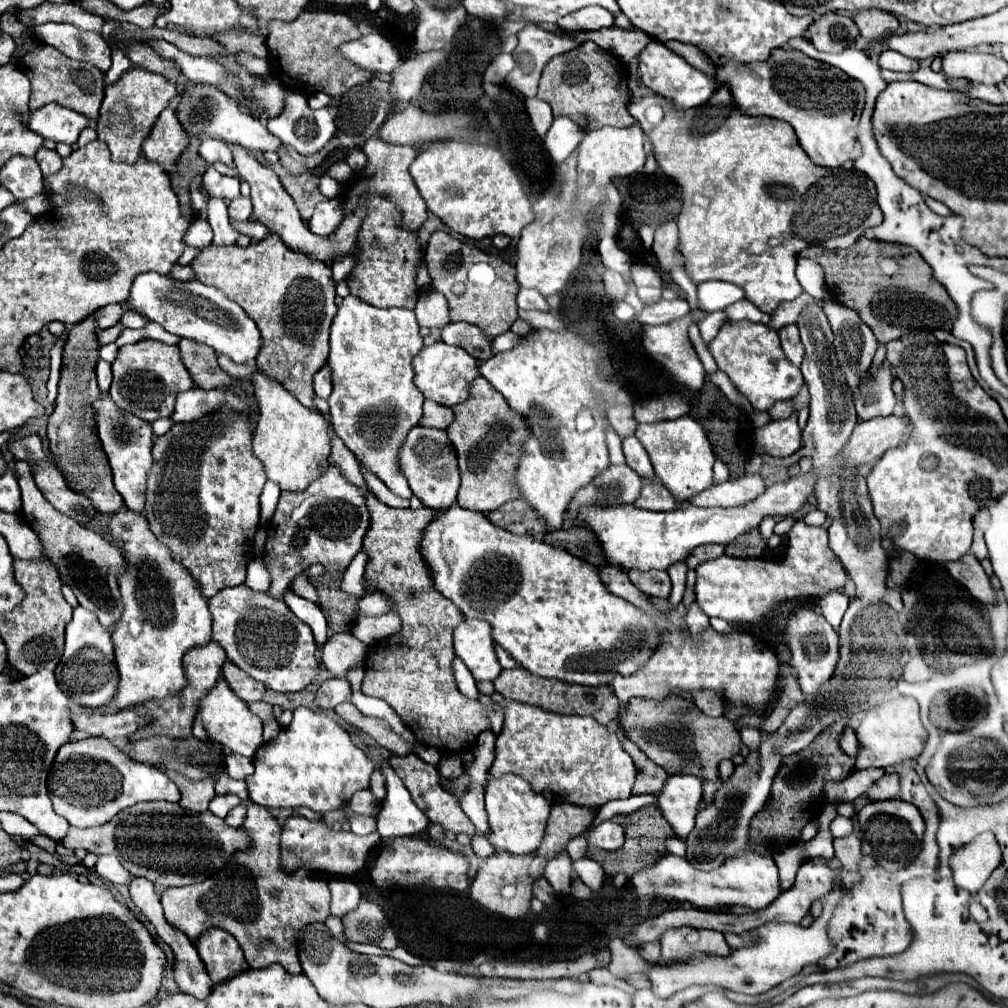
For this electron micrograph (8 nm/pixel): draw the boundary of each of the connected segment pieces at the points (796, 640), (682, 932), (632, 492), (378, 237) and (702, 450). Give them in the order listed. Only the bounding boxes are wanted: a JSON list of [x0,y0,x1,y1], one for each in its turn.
[[789,615,839,695],[661,927,731,963],[573,465,643,507],[347,193,423,309],[635,416,715,501]]

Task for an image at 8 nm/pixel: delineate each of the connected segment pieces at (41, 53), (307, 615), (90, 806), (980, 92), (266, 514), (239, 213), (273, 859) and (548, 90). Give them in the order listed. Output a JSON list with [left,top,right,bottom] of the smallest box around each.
[[19,41,105,121],[285,591,327,647],[49,737,179,827],[967,83,1003,103],[261,481,281,521],[229,197,253,223],[161,805,329,973],[537,41,633,131]]

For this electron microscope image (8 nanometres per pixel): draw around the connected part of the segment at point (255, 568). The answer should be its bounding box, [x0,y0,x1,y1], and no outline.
[245,557,269,591]

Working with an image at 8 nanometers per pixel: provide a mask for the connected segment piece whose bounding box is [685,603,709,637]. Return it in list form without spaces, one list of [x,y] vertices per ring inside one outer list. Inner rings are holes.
[[[693,603],[693,607],[687,609],[685,621],[687,621],[687,627],[691,629],[691,635],[693,635],[693,637],[697,637],[699,631],[701,631],[703,627],[709,625],[709,617],[707,617],[699,607],[697,607],[697,603]]]

